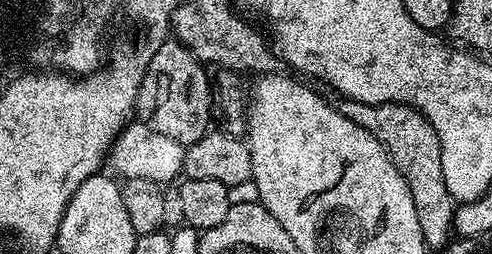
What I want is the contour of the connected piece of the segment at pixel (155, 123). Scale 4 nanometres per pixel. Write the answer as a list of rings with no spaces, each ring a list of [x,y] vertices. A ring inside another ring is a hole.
[[[176,40],[165,41],[165,43],[154,52],[153,59],[150,60],[147,72],[141,81],[135,107],[136,117],[155,132],[159,132],[163,136],[175,140],[179,145],[186,148],[194,146],[200,138],[210,133],[211,119],[215,114],[211,78],[207,70],[205,74],[205,70],[206,67],[182,42]]]

